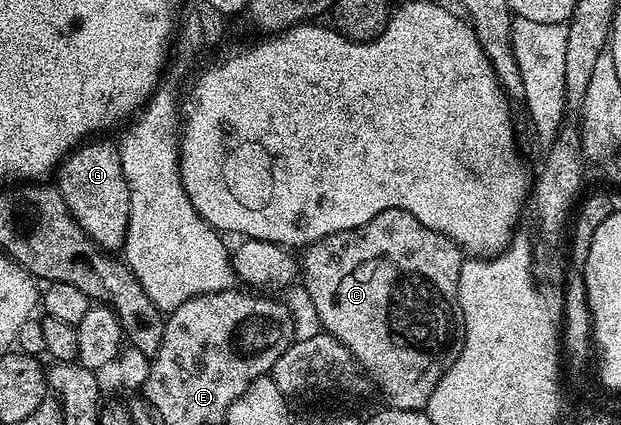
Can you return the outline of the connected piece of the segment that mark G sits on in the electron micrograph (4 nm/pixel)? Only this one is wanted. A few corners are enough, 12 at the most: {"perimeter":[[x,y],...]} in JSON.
{"perimeter":[[85,141],[60,164],[60,192],[105,251],[128,236],[119,146]]}

